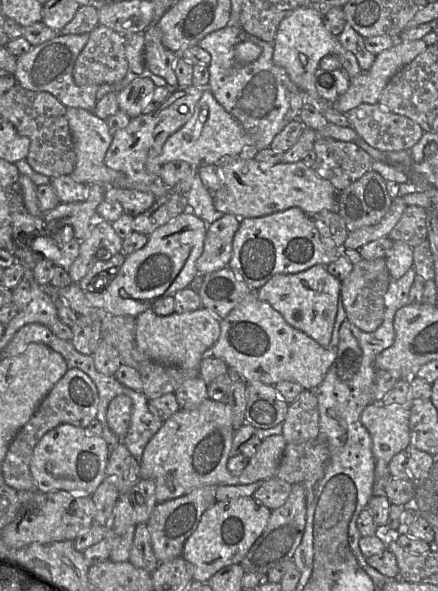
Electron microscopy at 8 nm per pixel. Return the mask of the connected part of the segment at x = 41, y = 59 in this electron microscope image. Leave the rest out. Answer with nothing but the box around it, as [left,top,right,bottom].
[16,33,98,112]

